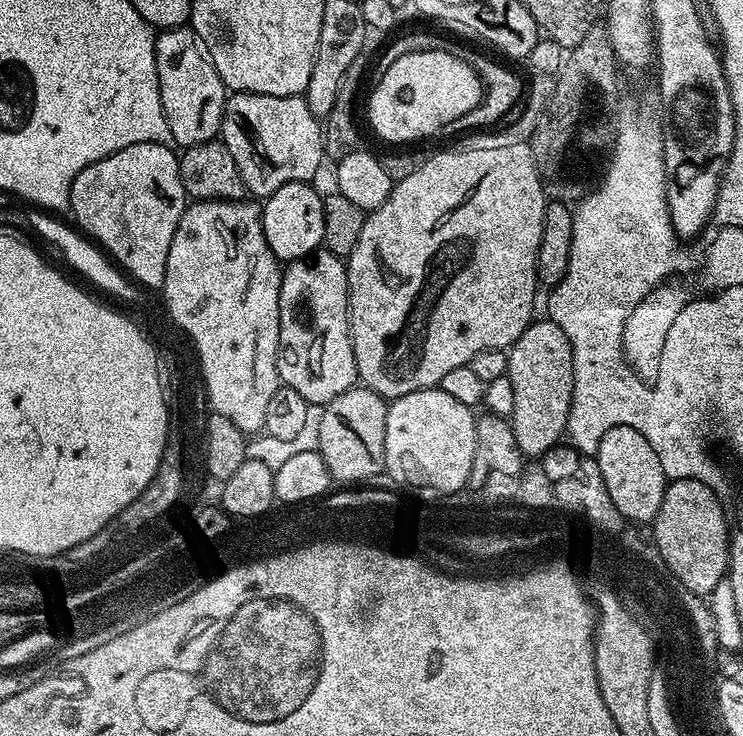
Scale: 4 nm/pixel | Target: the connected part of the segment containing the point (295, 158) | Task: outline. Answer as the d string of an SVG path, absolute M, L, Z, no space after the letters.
M232 92L228 97L228 101L224 103L224 117L220 123L219 139L226 146L226 150L230 150L230 155L234 157L234 162L238 165L238 174L242 174L242 182L245 189L249 193L252 192L259 198L266 198L274 190L278 190L278 186L286 186L290 182L298 182L299 180L308 182L313 178L312 175L320 168L320 163L325 163L326 157L324 153L324 134L322 131L321 121L312 113L310 106L304 101L303 95L299 96L271 96L270 94L254 94L253 92Z

